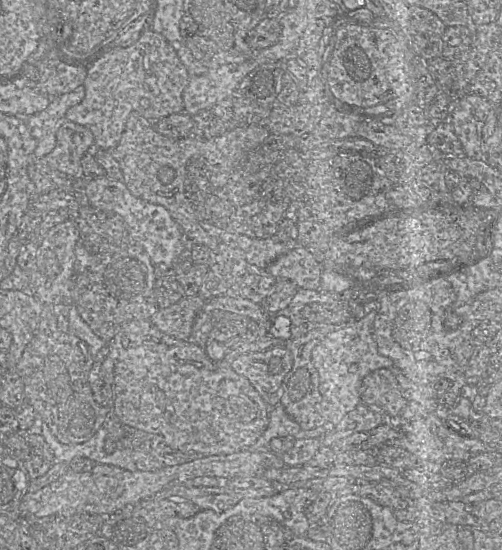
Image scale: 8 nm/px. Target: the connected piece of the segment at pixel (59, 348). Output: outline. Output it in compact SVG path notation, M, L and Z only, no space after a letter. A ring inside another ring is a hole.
M43 304L38 328L25 347L16 371L24 383L24 401L34 408L36 416L48 425L52 434L63 444L79 444L89 440L103 426L109 413L108 406L103 407L94 400L88 381L92 365L93 357L87 344L69 332L61 332L53 305Z

